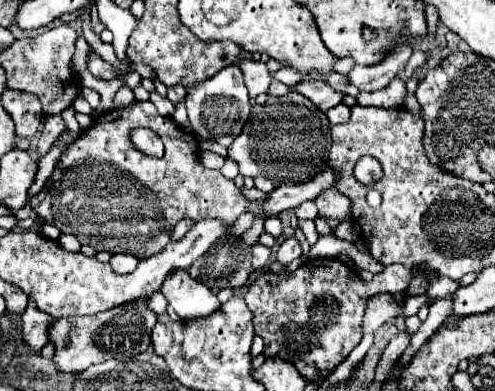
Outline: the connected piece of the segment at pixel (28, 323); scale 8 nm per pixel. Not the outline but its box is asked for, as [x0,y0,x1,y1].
[21,301,53,351]

